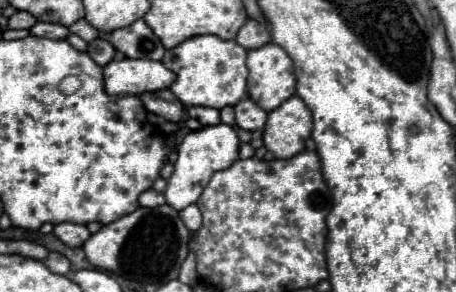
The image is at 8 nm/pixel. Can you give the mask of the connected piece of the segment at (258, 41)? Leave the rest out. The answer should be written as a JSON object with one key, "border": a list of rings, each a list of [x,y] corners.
{"border":[[[247,19],[247,23],[239,29],[235,41],[241,47],[245,47],[247,51],[253,51],[253,49],[259,49],[259,47],[267,45],[271,41],[271,35],[269,35],[269,29],[267,29],[267,25],[263,21]]]}

